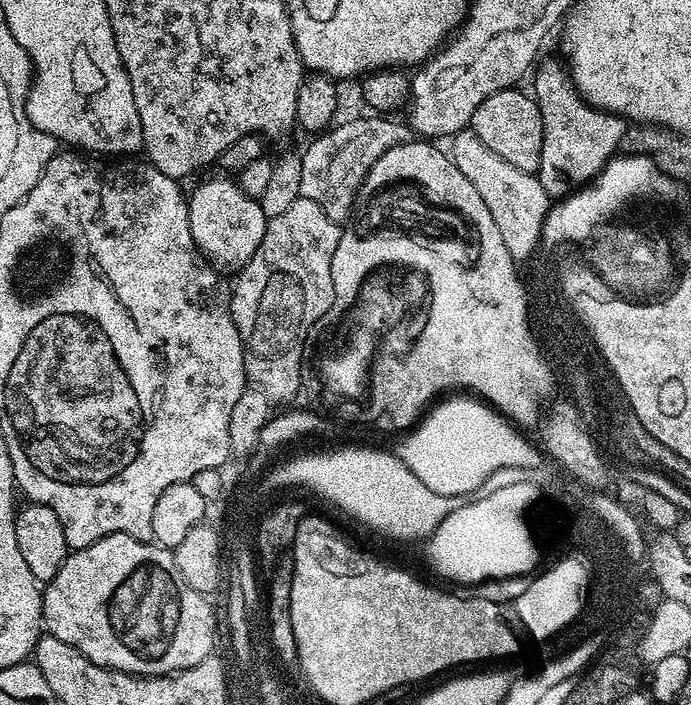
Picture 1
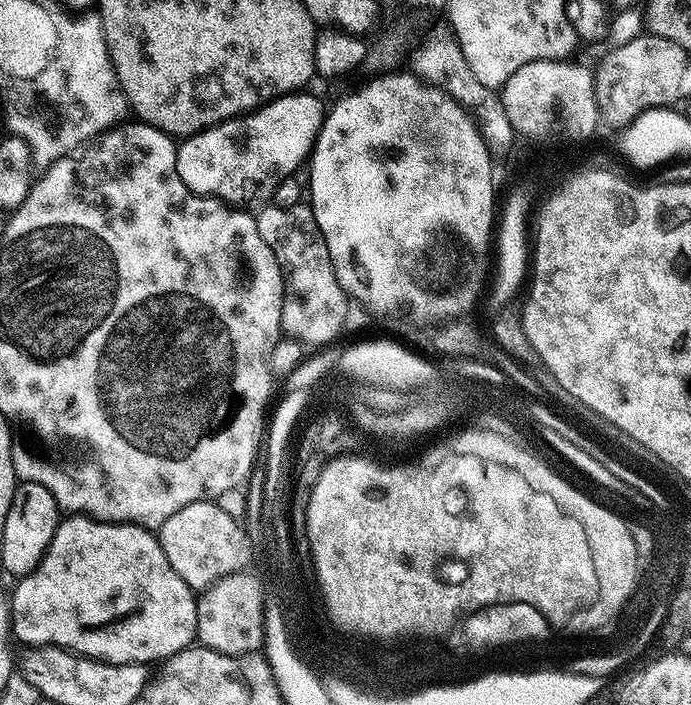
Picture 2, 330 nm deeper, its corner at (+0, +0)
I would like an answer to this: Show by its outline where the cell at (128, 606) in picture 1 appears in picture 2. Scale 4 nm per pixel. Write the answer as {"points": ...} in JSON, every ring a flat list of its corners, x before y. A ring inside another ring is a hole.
{"points":[[72,514,61,519,58,530,38,566,29,576,21,576,15,581,16,589,10,595,10,632,21,640,21,645,33,648,64,648,67,652,75,652,78,656,88,656,91,660,102,660,105,664,147,664,152,660,166,662,171,656,177,656,183,648,193,647,196,640,198,614,196,613,197,593,186,581,174,574,174,566,166,562,166,554,162,550,159,539,149,529,140,528,136,524,105,524,93,520,91,516]]}

